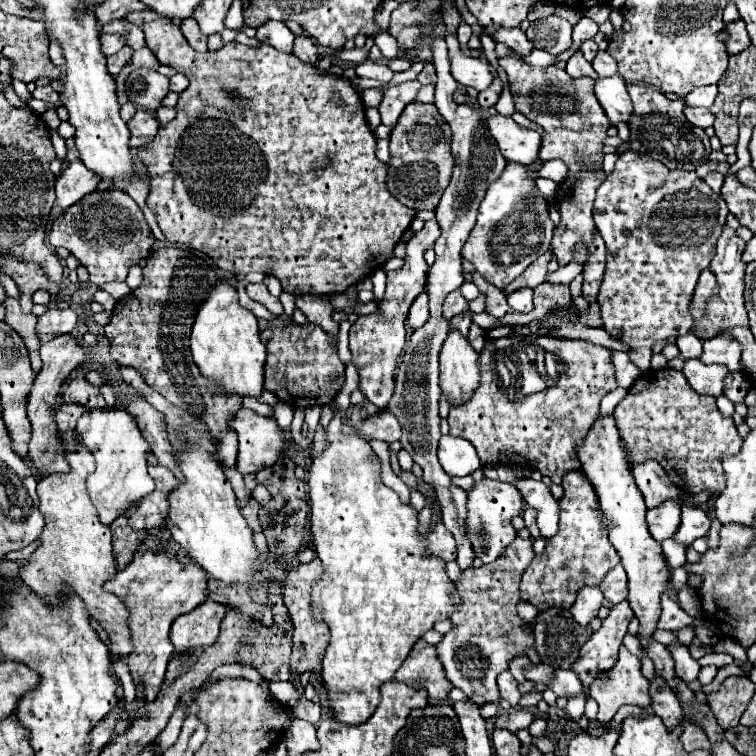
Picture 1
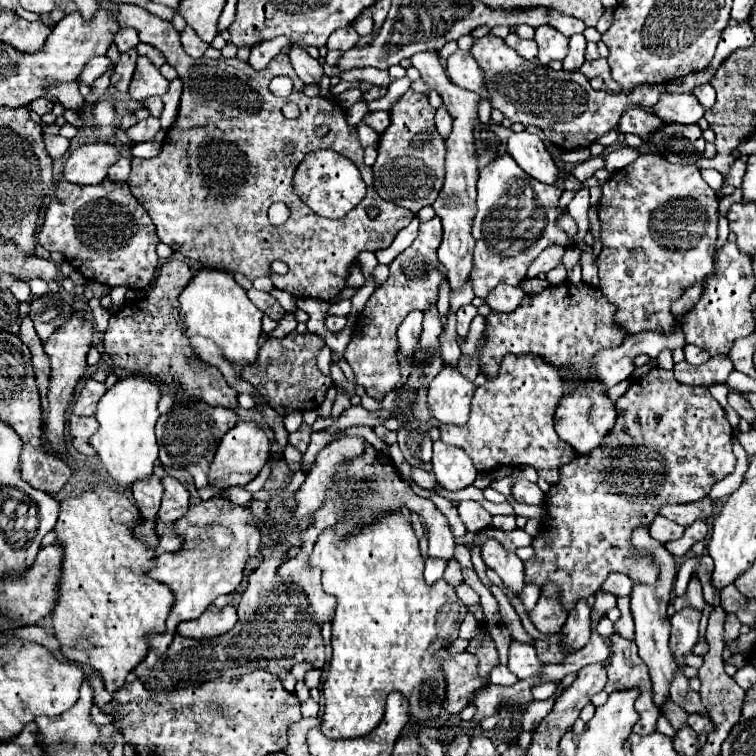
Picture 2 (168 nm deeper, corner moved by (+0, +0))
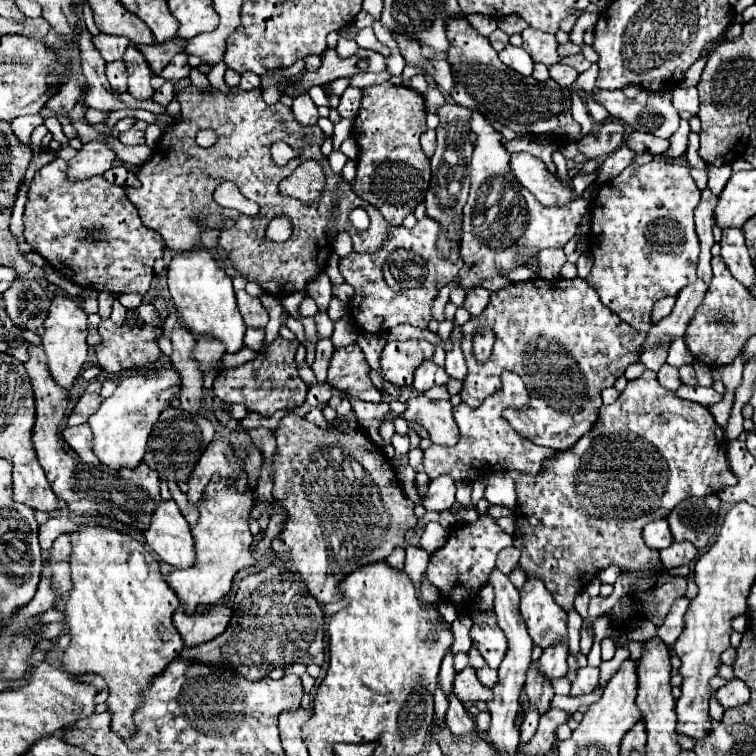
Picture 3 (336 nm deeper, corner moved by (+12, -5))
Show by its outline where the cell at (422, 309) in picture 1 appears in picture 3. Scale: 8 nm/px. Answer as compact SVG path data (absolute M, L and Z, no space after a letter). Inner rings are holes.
M406 340L406 342L388 342L386 348L382 350L382 356L380 356L380 370L382 370L382 378L398 388L404 388L404 386L410 386L412 384L412 376L414 376L414 370L426 362L426 360L432 360L434 356L434 346L426 340Z

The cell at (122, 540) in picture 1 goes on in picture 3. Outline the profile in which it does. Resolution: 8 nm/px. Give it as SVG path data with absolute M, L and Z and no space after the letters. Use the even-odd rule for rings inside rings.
M142 462L142 466L136 466L136 470L120 470L118 474L122 478L142 486L150 494L150 498L160 500L160 480L158 480L158 474L156 474L156 470L146 466L146 462Z

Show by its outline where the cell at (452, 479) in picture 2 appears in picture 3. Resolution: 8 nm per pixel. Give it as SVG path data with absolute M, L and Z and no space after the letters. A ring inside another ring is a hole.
M440 476L440 478L436 478L436 480L430 482L428 494L424 496L422 506L428 512L444 512L444 510L450 510L450 506L456 502L454 492L456 492L454 480L450 476Z

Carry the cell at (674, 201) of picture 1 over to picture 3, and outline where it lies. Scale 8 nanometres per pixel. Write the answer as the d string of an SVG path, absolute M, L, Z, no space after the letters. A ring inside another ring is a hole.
M662 158L650 164L630 164L614 180L600 186L596 198L590 202L592 230L588 234L588 246L594 260L592 272L586 278L588 284L600 296L600 302L610 308L618 318L640 332L648 332L652 322L652 306L664 296L676 296L688 282L697 278L700 253L699 239L694 230L694 208L700 202L700 190L690 176L690 168Z

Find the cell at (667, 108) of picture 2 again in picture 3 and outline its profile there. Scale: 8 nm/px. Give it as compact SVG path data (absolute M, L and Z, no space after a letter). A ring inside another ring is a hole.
M598 90L598 92L590 92L592 100L602 104L610 116L620 118L622 122L626 122L632 130L640 130L640 132L650 132L656 134L658 138L670 138L676 130L678 130L678 122L680 116L676 112L676 108L672 106L672 98L668 92L650 92L650 90L640 90L640 94L630 100L624 96L622 90Z

